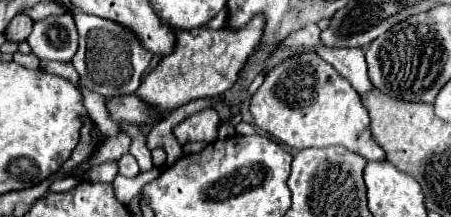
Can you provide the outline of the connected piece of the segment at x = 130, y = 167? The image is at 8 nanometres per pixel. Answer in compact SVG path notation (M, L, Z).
M125 153L125 155L118 160L118 168L120 175L127 175L127 177L137 177L137 175L139 175L139 165L137 165L137 161L135 161L129 153Z

